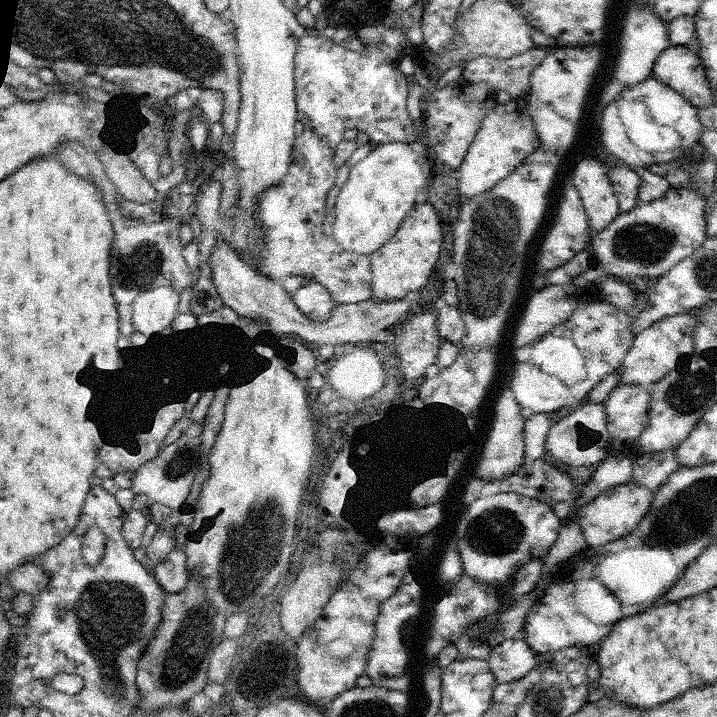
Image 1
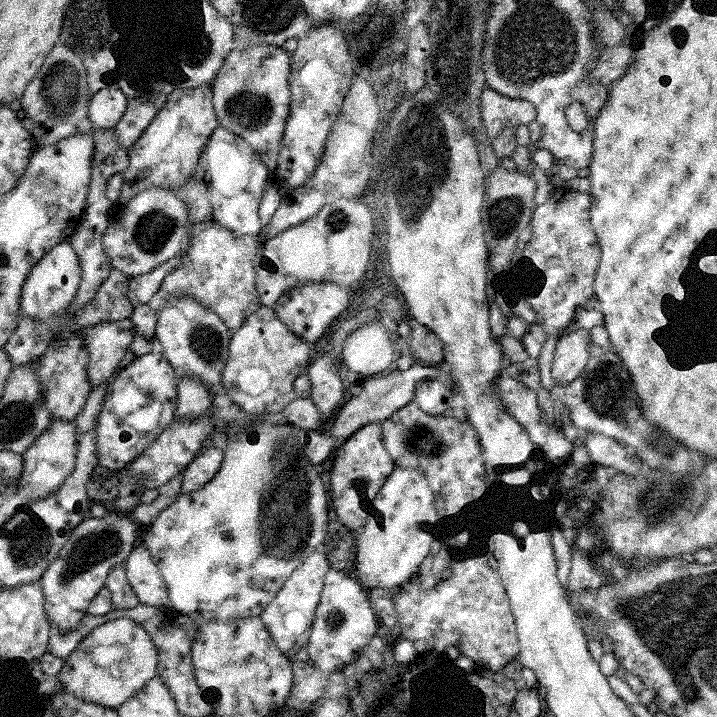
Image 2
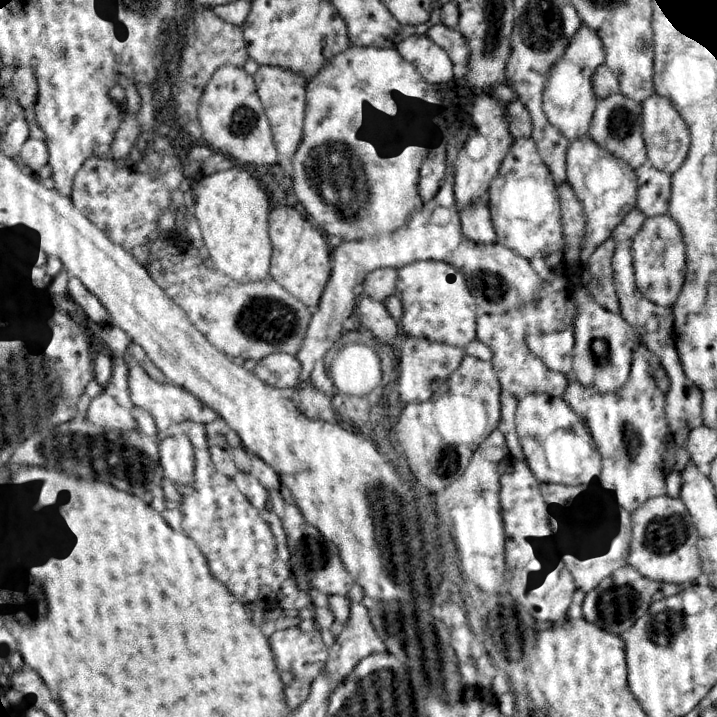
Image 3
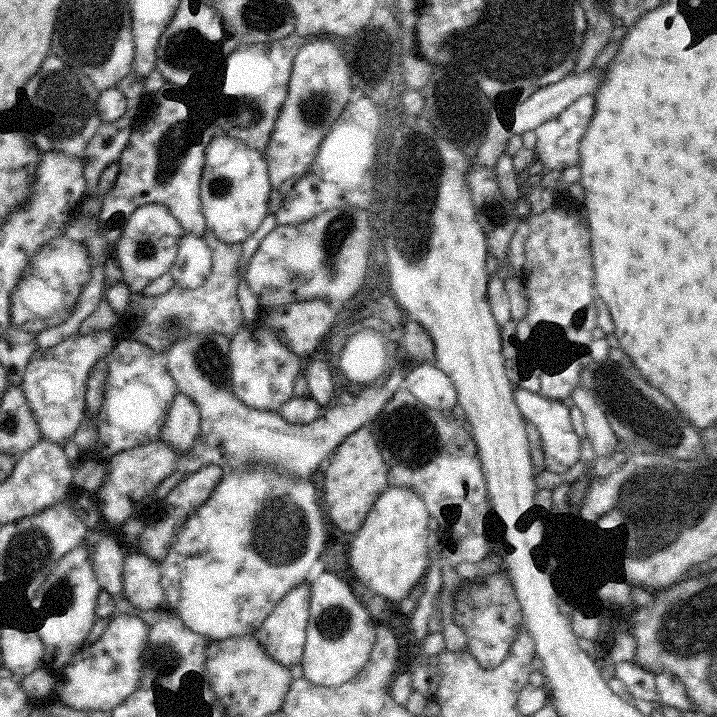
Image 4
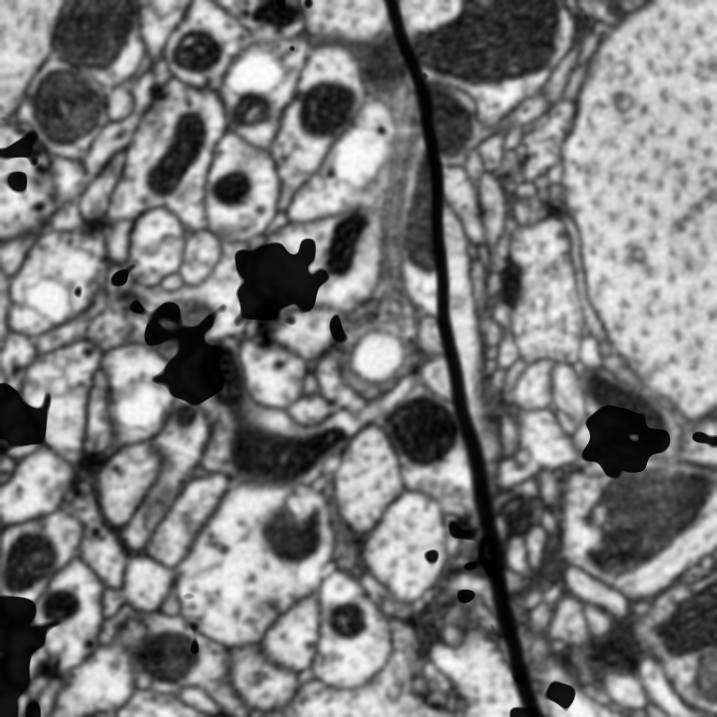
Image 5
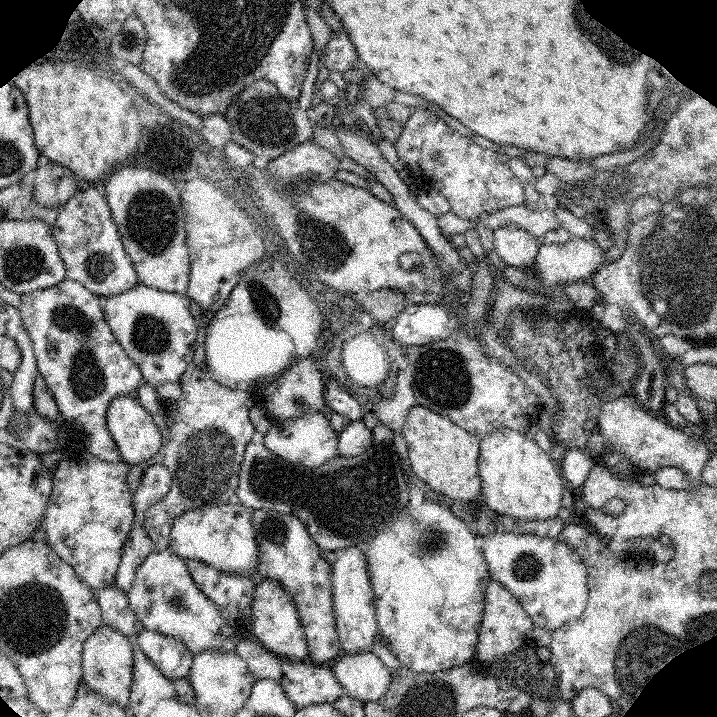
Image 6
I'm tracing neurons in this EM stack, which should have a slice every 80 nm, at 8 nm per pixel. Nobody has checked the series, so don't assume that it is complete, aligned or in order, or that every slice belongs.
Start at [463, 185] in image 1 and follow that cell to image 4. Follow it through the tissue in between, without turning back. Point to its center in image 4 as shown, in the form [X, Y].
[284, 635]

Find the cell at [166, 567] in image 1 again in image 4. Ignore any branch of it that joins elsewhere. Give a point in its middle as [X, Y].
[550, 102]

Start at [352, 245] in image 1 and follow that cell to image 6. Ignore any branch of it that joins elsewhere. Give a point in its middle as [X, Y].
[521, 480]

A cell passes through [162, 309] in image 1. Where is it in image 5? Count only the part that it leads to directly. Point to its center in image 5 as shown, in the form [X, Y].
[533, 392]

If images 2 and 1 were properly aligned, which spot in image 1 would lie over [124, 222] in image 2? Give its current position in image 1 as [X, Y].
[524, 546]

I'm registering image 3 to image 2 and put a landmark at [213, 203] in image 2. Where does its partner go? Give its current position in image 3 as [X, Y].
[564, 415]

